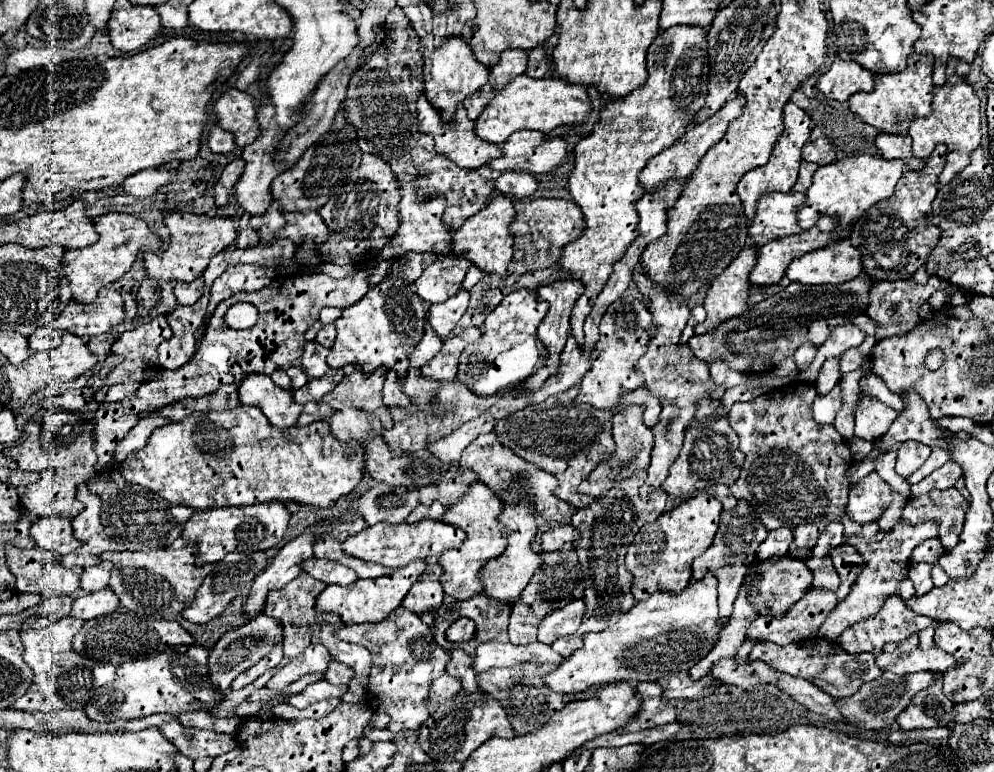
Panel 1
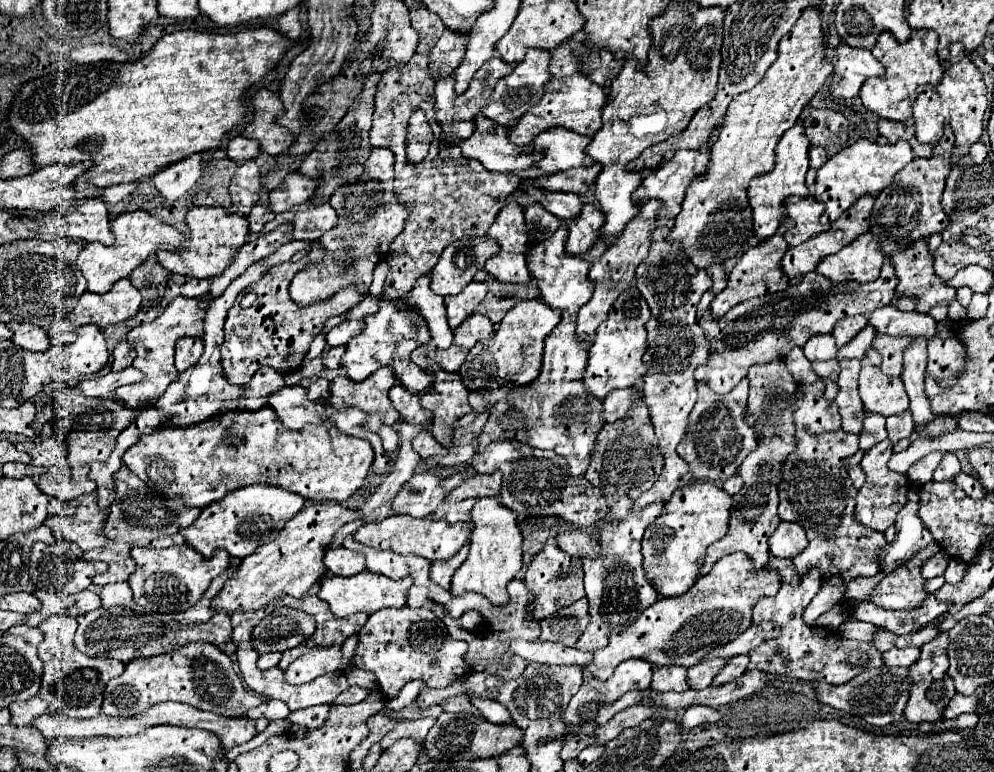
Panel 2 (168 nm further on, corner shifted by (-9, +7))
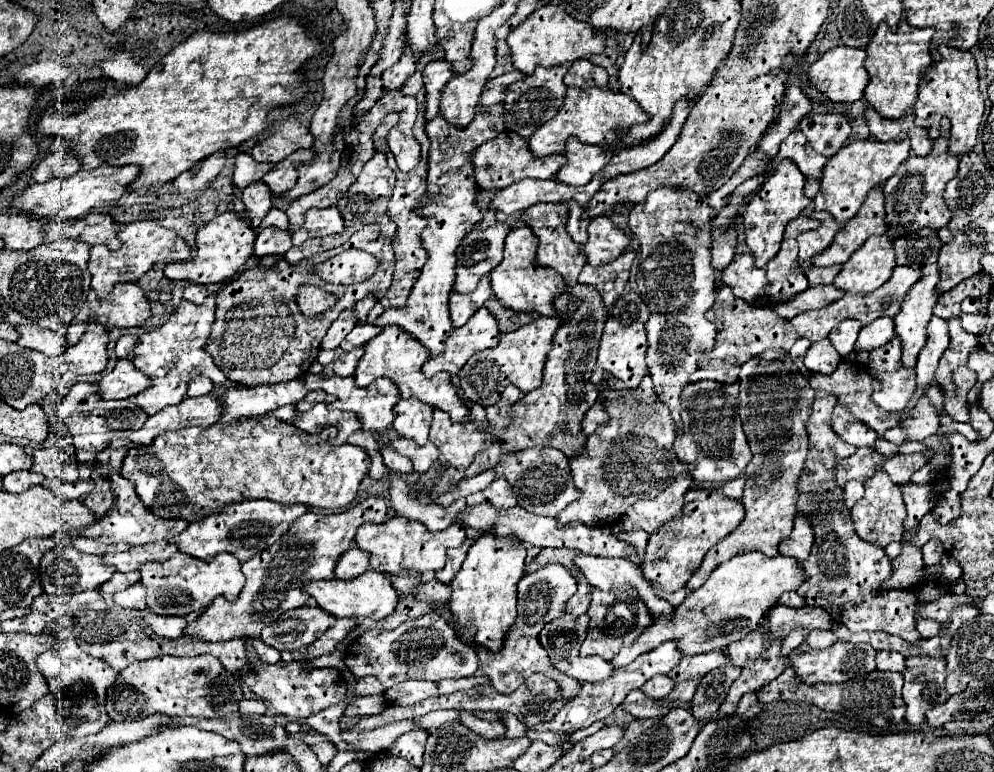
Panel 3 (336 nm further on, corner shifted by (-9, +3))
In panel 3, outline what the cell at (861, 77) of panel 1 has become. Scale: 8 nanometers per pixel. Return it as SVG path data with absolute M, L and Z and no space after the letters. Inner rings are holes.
M838 46L808 68L808 78L832 102L856 102L862 98L870 80L864 60L864 50Z

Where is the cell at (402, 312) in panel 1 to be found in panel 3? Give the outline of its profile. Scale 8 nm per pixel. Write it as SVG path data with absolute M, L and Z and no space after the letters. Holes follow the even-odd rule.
M384 326L376 338L364 344L364 356L360 358L358 368L354 372L356 386L368 386L376 378L388 376L398 386L402 398L410 398L410 396L418 398L420 402L426 402L432 408L440 408L448 412L452 422L466 422L464 418L468 416L468 408L458 396L458 388L450 382L450 376L448 378L444 378L444 374L436 374L434 378L424 376L422 364L428 360L428 356L430 350L424 344L420 344L420 340L416 340L412 334L408 334L400 326Z

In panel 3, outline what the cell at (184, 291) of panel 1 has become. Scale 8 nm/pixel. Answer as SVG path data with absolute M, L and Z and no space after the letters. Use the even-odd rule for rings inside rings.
M188 282L184 288L184 300L192 302L192 304L202 304L208 296L208 288L206 286L196 286L194 282Z

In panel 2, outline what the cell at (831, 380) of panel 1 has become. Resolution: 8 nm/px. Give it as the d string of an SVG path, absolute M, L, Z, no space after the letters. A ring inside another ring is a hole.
M868 324L864 330L860 330L860 334L856 334L856 338L852 338L852 342L848 342L846 346L842 346L838 350L838 360L862 358L868 352L874 336L876 336L876 328L872 324Z

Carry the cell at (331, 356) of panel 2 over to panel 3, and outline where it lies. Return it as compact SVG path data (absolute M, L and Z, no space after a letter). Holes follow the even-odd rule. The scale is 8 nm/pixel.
M354 348L354 350L342 354L342 356L334 362L334 366L332 366L334 374L338 374L338 376L352 376L354 370L356 370L356 364L358 364L358 360L360 360L362 354L364 354L362 348Z

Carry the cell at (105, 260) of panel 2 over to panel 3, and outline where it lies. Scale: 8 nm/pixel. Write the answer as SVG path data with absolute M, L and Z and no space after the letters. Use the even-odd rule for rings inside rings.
M136 220L122 226L118 238L122 240L122 248L116 252L108 250L106 246L92 246L90 250L88 272L92 276L92 288L98 300L104 300L112 292L112 286L118 282L138 282L142 274L146 274L156 262L166 264L166 262L182 262L190 258L188 244L174 230L162 228L152 220Z

